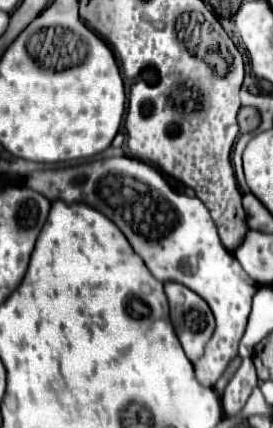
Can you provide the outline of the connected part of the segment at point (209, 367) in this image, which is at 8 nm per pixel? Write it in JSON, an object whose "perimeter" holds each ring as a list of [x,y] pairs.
{"perimeter":[[[131,156],[103,158],[63,170],[31,172],[19,182],[19,186],[41,192],[51,202],[59,198],[63,202],[85,202],[93,206],[119,226],[157,280],[179,282],[209,304],[217,328],[203,358],[193,366],[197,380],[203,386],[213,388],[227,364],[237,356],[239,340],[251,312],[251,298],[257,292],[257,286],[241,268],[237,258],[221,244],[205,204],[199,198],[177,194],[159,170]]]}

